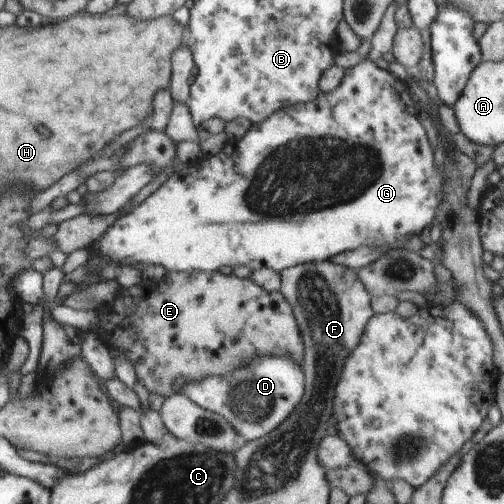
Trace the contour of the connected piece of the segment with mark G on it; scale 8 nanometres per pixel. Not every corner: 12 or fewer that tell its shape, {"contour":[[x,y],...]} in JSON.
{"contour":[[371,60],[120,217],[133,264],[281,273],[421,233],[447,172]]}

